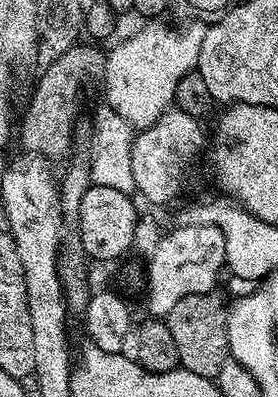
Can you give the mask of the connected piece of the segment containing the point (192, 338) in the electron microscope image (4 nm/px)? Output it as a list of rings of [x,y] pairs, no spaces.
[[[211,292],[184,296],[184,300],[176,300],[172,312],[165,314],[166,327],[176,340],[176,352],[180,352],[178,364],[181,369],[214,380],[217,379],[220,368],[231,361],[226,327],[227,309],[227,299],[222,299],[218,292]]]

